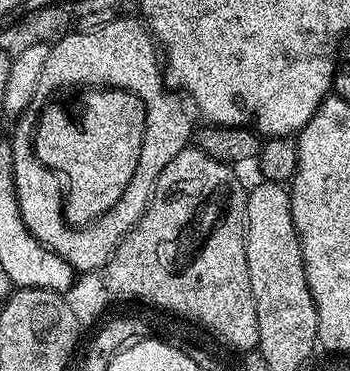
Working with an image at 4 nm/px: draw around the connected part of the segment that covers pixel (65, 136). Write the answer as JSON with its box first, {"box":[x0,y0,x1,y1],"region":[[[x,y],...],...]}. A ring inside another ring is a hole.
{"box":[32,87,146,228],"region":[[[93,87],[77,95],[80,96],[73,103],[52,101],[45,111],[39,112],[32,142],[32,150],[41,165],[56,172],[66,184],[64,218],[75,228],[95,223],[122,197],[126,185],[130,185],[130,177],[134,177],[134,169],[138,169],[138,153],[142,153],[142,133],[146,129],[144,102],[134,93],[117,87]]]}

